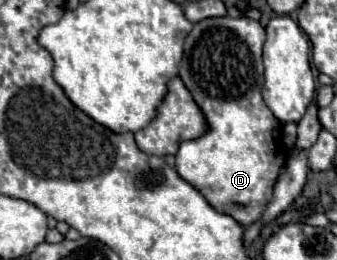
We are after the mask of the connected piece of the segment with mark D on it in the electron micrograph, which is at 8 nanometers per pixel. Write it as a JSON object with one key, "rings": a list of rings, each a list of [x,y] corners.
{"rings":[[[247,17],[203,19],[195,23],[191,33],[187,35],[185,53],[183,53],[181,67],[179,67],[179,77],[191,91],[195,103],[205,113],[209,131],[199,139],[181,143],[175,155],[177,159],[175,169],[217,211],[231,215],[243,227],[249,227],[261,219],[263,209],[271,203],[277,175],[289,157],[287,147],[283,143],[283,135],[281,135],[281,123],[275,119],[271,109],[265,105],[261,97],[261,87],[257,87],[257,85],[263,85],[265,81],[263,79],[265,69],[261,61],[263,43],[265,43],[265,27],[255,19],[247,19]]]}

